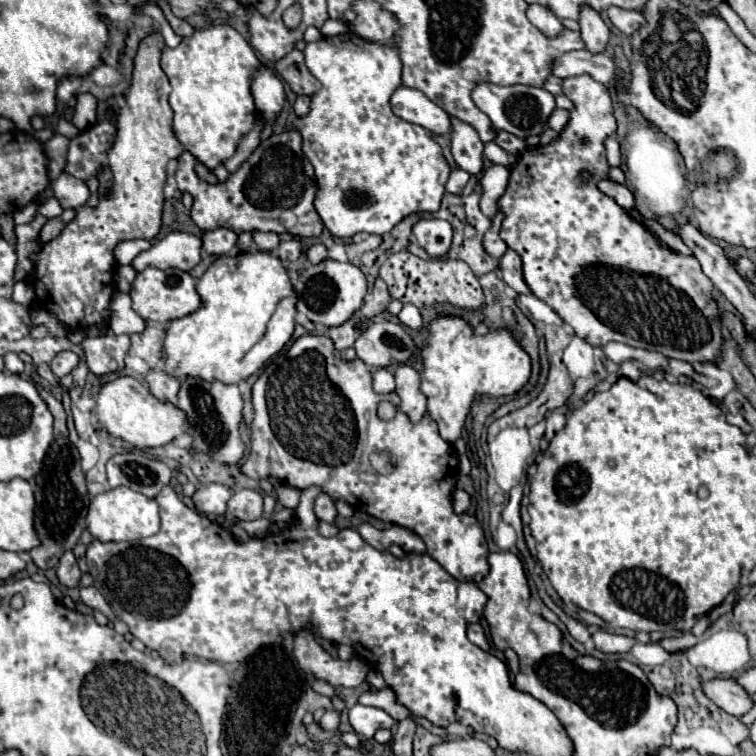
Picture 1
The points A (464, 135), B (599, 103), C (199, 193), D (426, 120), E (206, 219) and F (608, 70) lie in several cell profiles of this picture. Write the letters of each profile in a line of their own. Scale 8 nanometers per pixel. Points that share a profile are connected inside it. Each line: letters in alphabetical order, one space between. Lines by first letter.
A
B
C E
D
F

